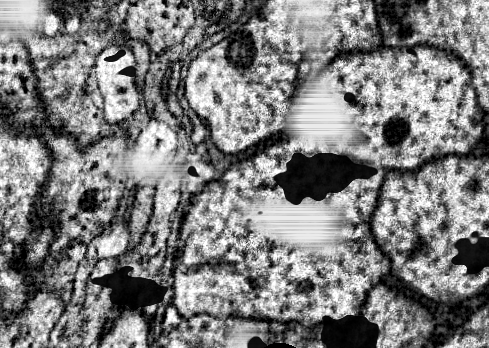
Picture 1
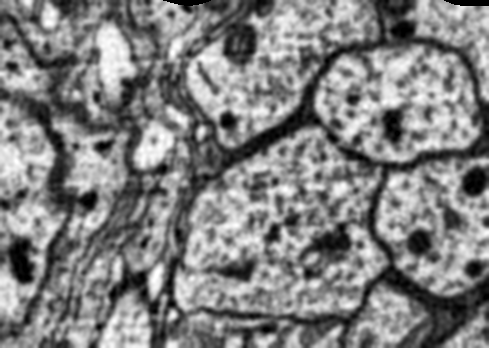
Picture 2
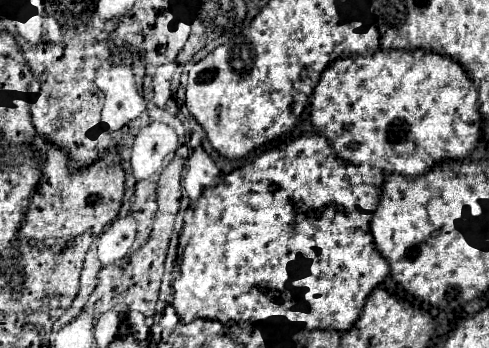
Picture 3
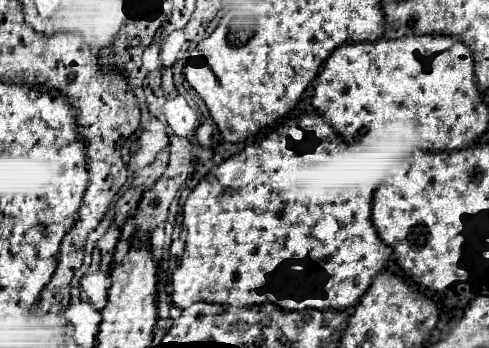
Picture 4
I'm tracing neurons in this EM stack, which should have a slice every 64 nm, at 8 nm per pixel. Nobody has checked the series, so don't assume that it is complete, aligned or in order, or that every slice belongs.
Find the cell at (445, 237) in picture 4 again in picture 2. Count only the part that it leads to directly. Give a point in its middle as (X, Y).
(451, 221)

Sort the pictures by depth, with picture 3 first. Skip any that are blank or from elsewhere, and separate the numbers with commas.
3, 1, 2, 4

